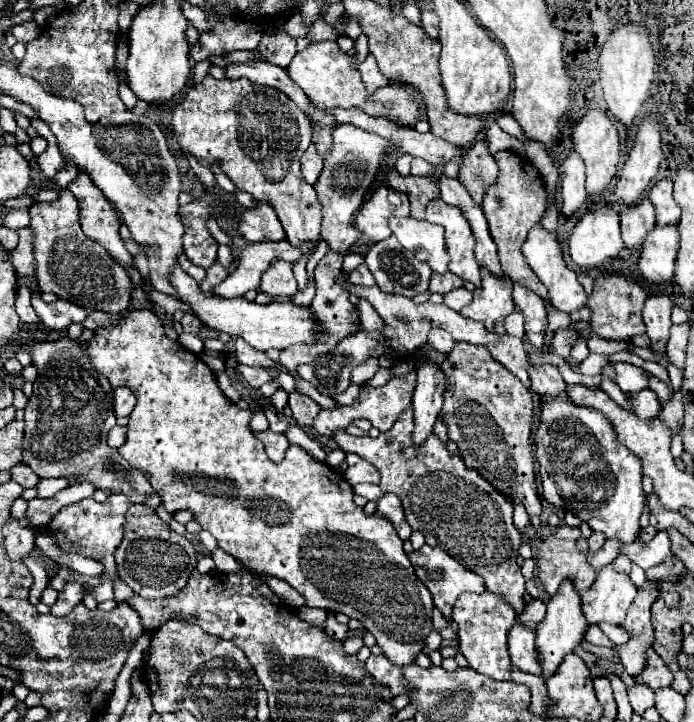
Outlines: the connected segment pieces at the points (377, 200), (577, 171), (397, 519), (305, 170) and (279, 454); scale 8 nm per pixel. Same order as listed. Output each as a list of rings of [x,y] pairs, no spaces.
[[[376,187],[368,201],[360,207],[356,215],[356,227],[372,241],[382,241],[390,237],[388,219],[390,217],[408,217],[410,205],[408,195],[394,191],[392,187]]]
[[[570,153],[562,165],[562,183],[560,183],[560,197],[562,197],[562,215],[572,217],[584,203],[584,163],[578,153]]]
[[[386,493],[376,501],[376,505],[378,505],[376,515],[382,515],[384,519],[390,519],[390,523],[394,525],[396,533],[400,535],[400,539],[410,539],[412,529],[404,519],[404,511],[402,511],[400,499],[396,495],[392,495],[392,493]]]
[[[310,145],[306,149],[306,153],[302,155],[300,163],[302,163],[302,177],[306,179],[306,183],[314,185],[318,175],[320,175],[320,171],[322,171],[322,157],[316,153],[314,145]]]
[[[268,429],[268,431],[262,431],[262,433],[256,433],[256,437],[264,443],[264,447],[266,447],[266,455],[268,455],[274,463],[280,463],[280,461],[284,459],[286,449],[290,447],[286,435],[282,435],[282,433],[274,433],[274,431]]]

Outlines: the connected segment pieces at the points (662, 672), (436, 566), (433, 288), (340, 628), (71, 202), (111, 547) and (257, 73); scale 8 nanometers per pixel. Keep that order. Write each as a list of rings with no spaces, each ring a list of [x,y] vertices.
[[[650,648],[648,650],[648,659],[646,659],[646,667],[642,669],[642,673],[636,679],[640,679],[642,683],[650,683],[652,689],[660,689],[660,687],[670,687],[672,673],[664,665],[664,661],[656,655],[656,651]]]
[[[422,545],[418,551],[412,551],[408,553],[412,565],[414,565],[414,571],[418,575],[418,579],[428,587],[428,591],[432,593],[432,599],[434,599],[434,605],[442,611],[444,617],[450,617],[452,613],[452,607],[454,607],[454,601],[458,599],[458,595],[462,591],[486,591],[484,587],[484,581],[480,575],[472,573],[470,569],[462,567],[458,561],[454,561],[450,555],[446,555],[446,551],[438,549],[438,547],[430,547],[430,545]]]
[[[432,273],[432,279],[430,279],[430,293],[440,293],[440,295],[444,295],[444,293],[448,293],[448,291],[452,291],[452,289],[458,289],[458,287],[462,287],[464,285],[464,281],[462,279],[458,279],[454,273],[444,273],[444,275],[440,275],[440,273]]]
[[[328,613],[328,619],[326,619],[326,623],[324,623],[324,631],[326,631],[332,639],[336,639],[336,641],[344,641],[350,629],[348,629],[348,625],[340,625],[340,623],[334,619],[334,615]]]
[[[68,189],[60,191],[56,203],[34,203],[30,209],[30,229],[34,231],[34,267],[40,291],[56,293],[84,309],[124,313],[128,309],[132,281],[118,267],[110,253],[88,239],[78,223],[78,201]]]
[[[112,495],[104,503],[98,503],[94,499],[82,499],[74,505],[62,507],[48,523],[48,533],[52,533],[52,537],[56,539],[56,545],[64,553],[80,553],[104,565],[104,573],[98,575],[102,583],[98,587],[86,585],[86,593],[94,595],[98,603],[114,599],[114,579],[118,579],[114,551],[122,541],[122,525],[124,525],[124,515],[128,511],[128,505],[130,501],[126,495]]]
[[[264,61],[236,63],[236,65],[228,65],[226,77],[228,79],[248,77],[250,81],[254,81],[258,85],[274,87],[274,89],[290,95],[290,99],[294,99],[294,103],[306,115],[310,115],[310,111],[322,111],[320,107],[314,107],[314,101],[310,97],[306,97],[306,93],[288,77],[288,73],[286,73],[284,67],[278,67],[278,65],[272,65],[272,63],[264,63]]]

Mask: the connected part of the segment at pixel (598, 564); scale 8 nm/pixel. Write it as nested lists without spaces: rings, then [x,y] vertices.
[[[608,539],[598,553],[594,553],[594,555],[590,553],[590,555],[588,555],[588,563],[594,567],[594,571],[600,571],[600,569],[606,567],[608,563],[612,563],[614,557],[618,557],[618,549],[620,549],[620,541]]]

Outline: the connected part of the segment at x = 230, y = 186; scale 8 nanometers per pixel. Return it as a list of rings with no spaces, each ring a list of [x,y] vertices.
[[[216,163],[210,167],[212,173],[214,173],[214,177],[216,179],[217,185],[220,186],[227,192],[235,192],[237,189],[234,183],[227,177],[227,175],[220,169],[220,166]]]

